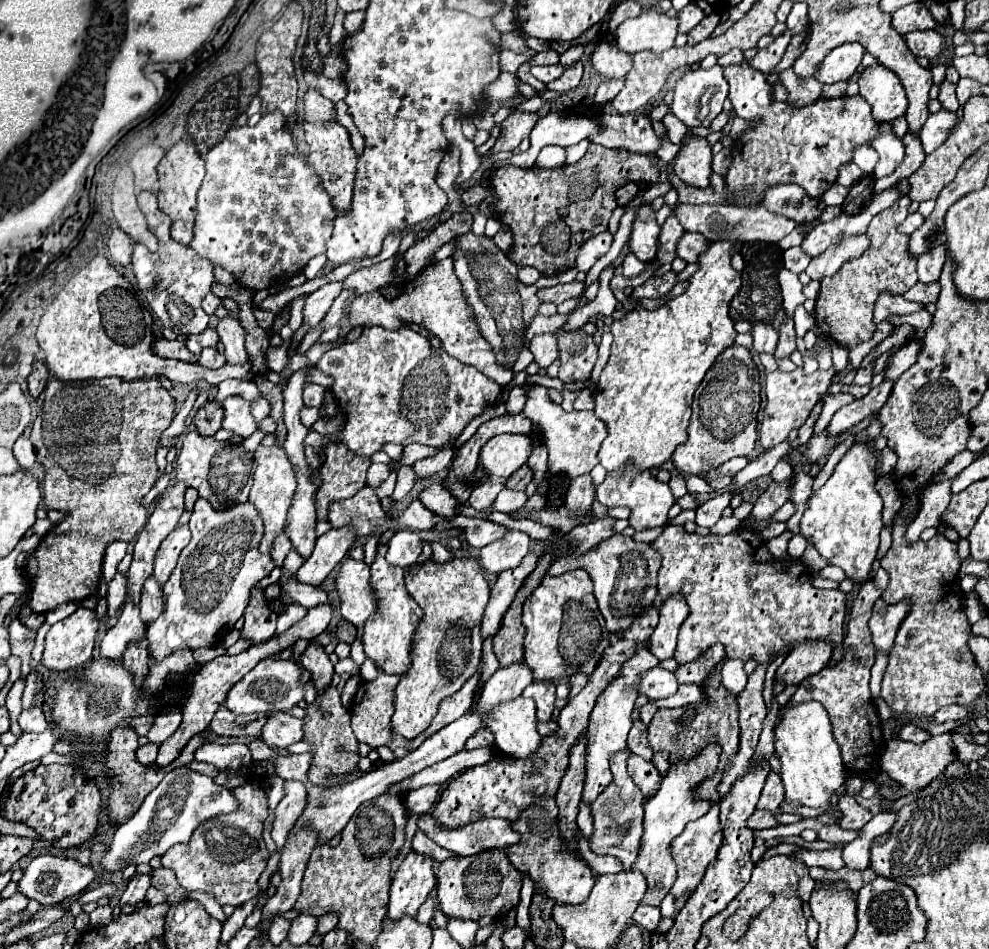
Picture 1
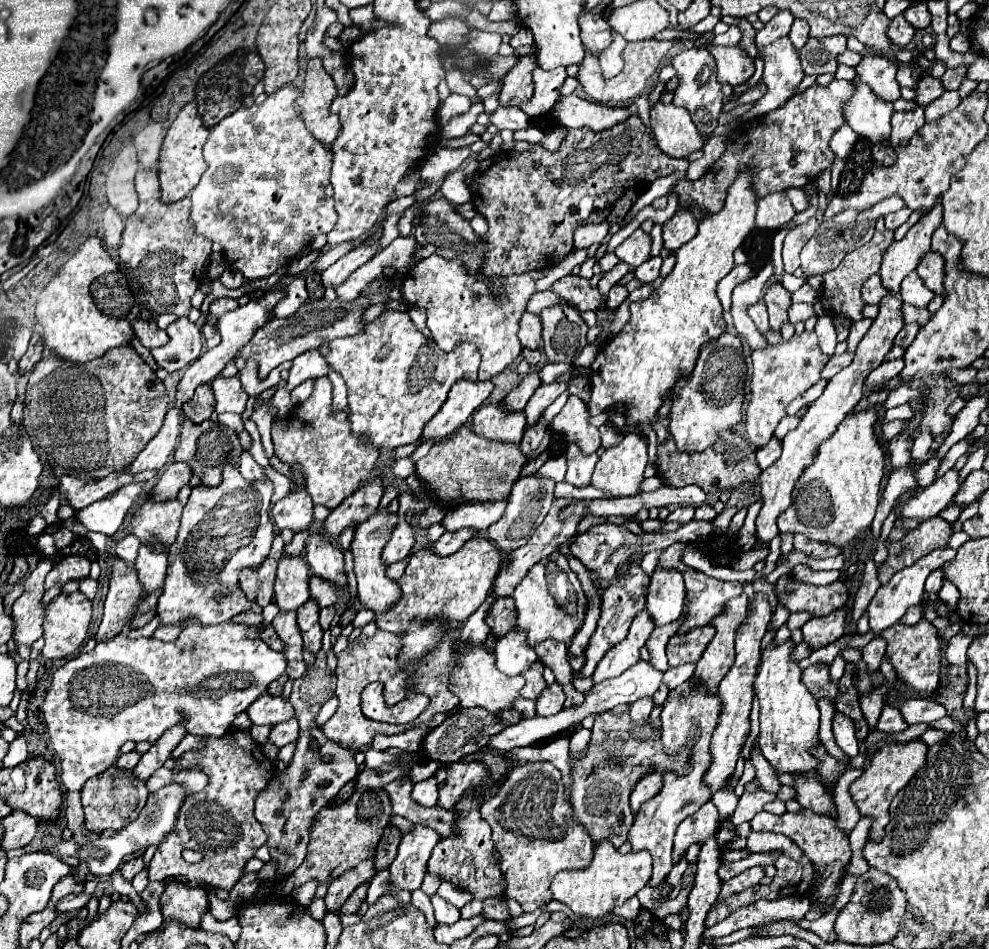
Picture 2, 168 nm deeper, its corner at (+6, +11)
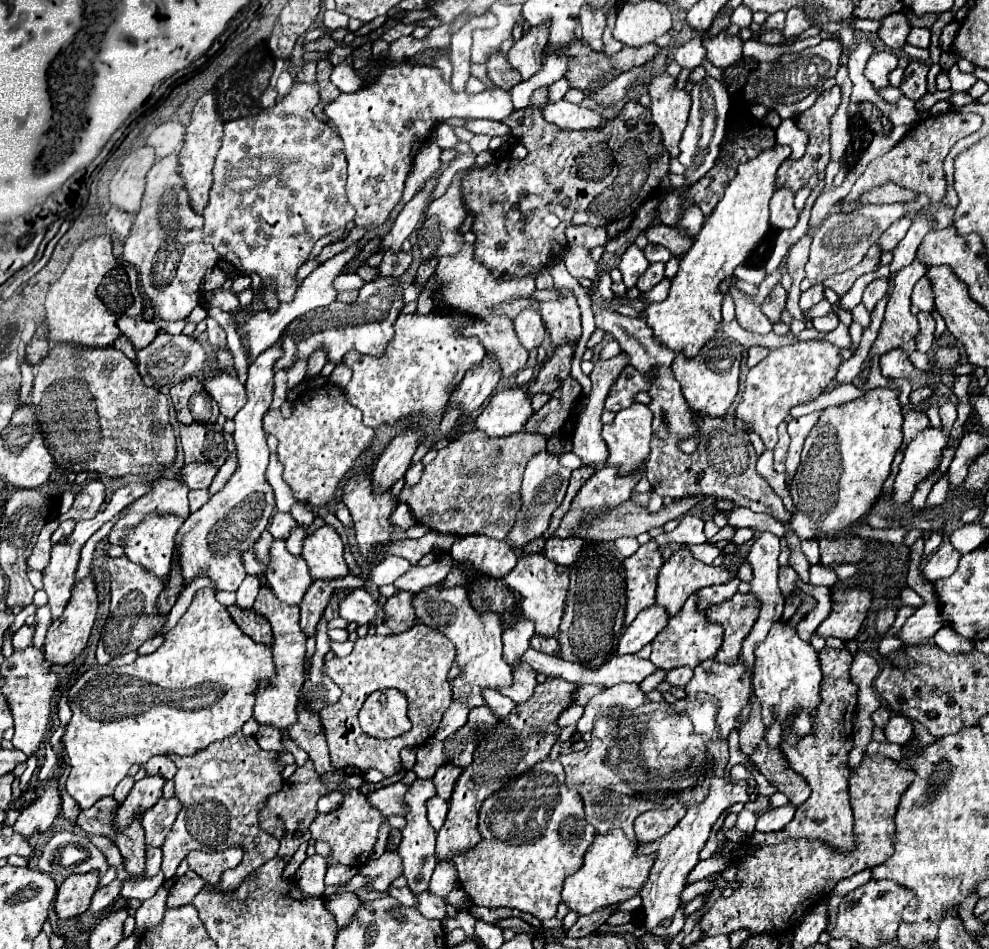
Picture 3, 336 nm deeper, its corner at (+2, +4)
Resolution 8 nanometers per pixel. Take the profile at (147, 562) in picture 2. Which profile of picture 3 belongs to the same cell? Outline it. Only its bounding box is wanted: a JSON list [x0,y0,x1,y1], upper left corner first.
[120,512,184,578]

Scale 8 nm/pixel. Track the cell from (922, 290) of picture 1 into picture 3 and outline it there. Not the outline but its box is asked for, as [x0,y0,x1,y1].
[912,276,934,312]

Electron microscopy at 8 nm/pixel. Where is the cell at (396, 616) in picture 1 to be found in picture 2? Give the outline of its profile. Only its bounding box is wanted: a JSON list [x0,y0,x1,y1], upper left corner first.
[350,511,402,615]

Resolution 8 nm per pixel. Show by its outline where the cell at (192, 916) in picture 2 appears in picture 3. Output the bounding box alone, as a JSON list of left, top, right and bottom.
[166,870,204,908]

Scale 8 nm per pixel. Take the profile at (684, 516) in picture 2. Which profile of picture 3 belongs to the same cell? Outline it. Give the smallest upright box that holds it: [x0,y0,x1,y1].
[656,516,708,562]

